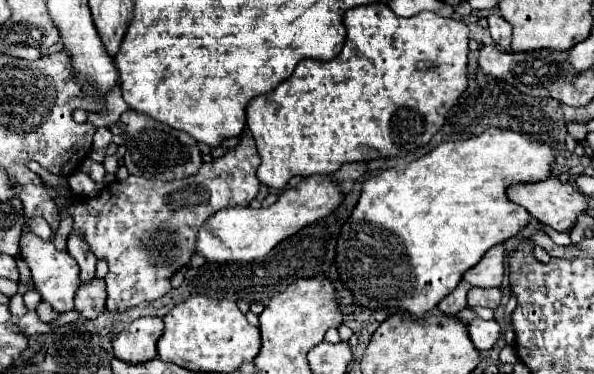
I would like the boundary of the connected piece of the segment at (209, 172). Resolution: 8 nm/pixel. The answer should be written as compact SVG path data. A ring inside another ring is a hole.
M246 128L236 148L230 148L224 156L212 162L204 162L196 174L182 180L162 182L144 176L128 176L122 182L108 184L96 196L76 196L70 188L60 188L58 192L52 192L52 198L58 204L58 208L64 208L68 216L72 216L72 232L82 234L82 240L88 244L90 252L98 260L108 262L110 270L104 278L108 290L106 310L124 312L142 302L152 302L168 294L172 290L170 284L172 276L178 270L186 268L190 264L190 258L196 254L194 250L196 250L198 228L218 210L230 206L248 206L256 198L260 188L260 182L256 178L258 166L260 166L260 156L250 130Z

